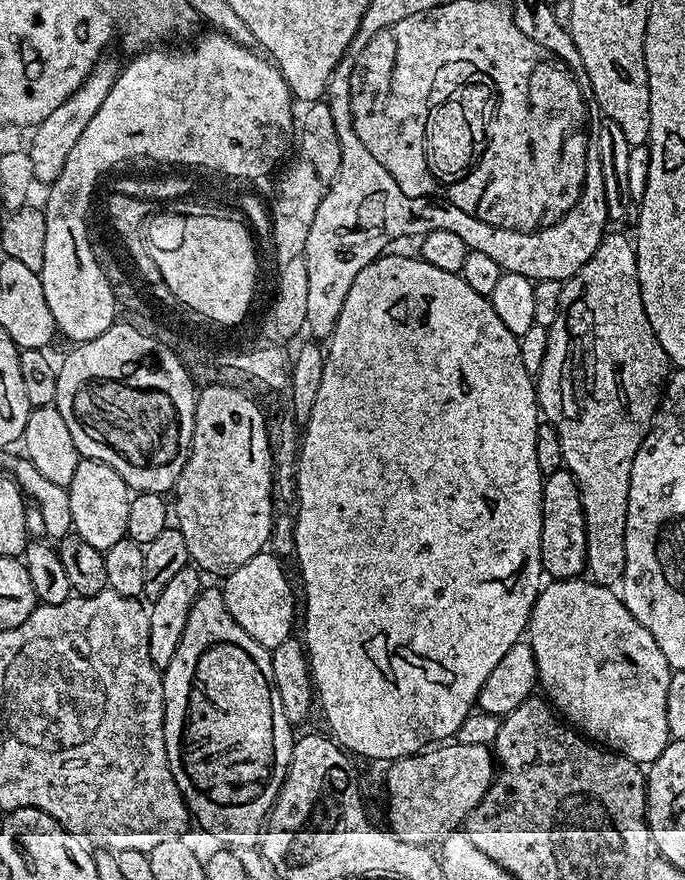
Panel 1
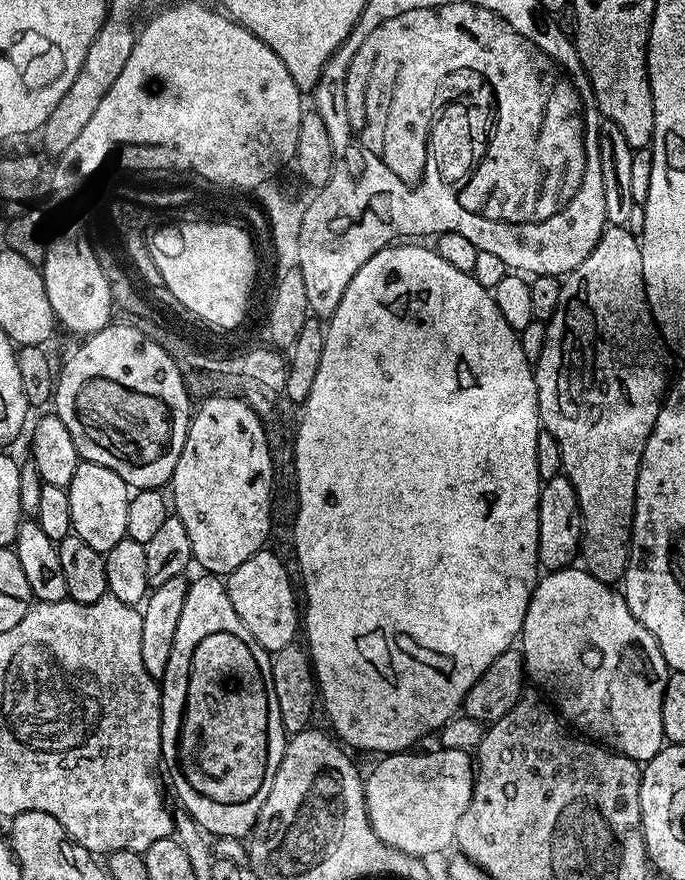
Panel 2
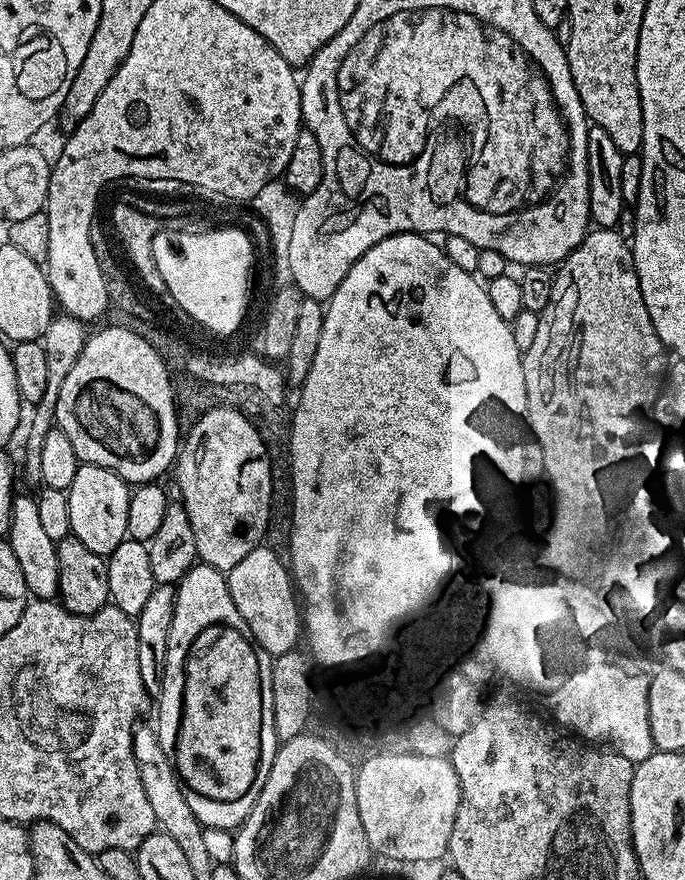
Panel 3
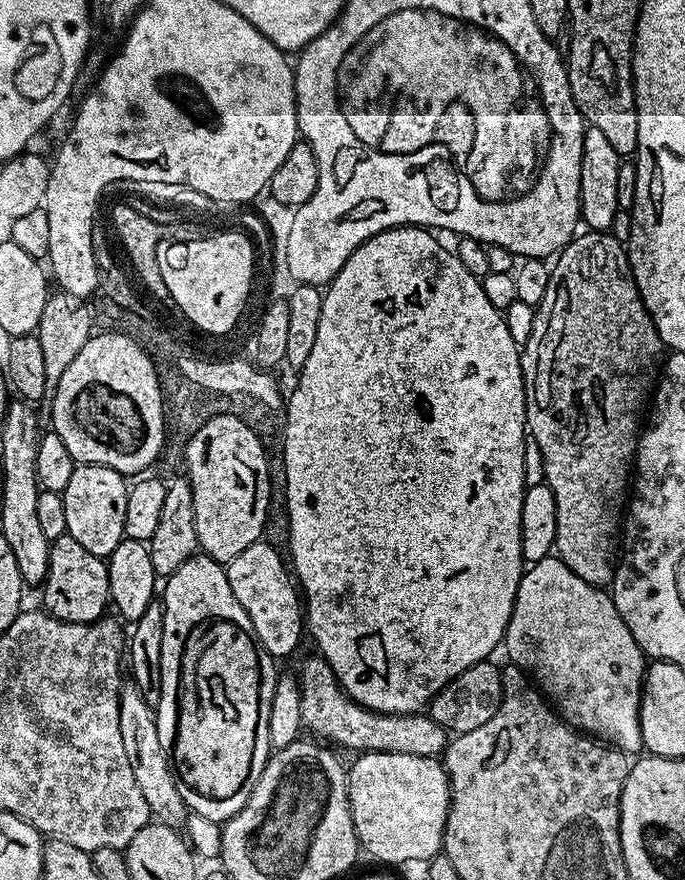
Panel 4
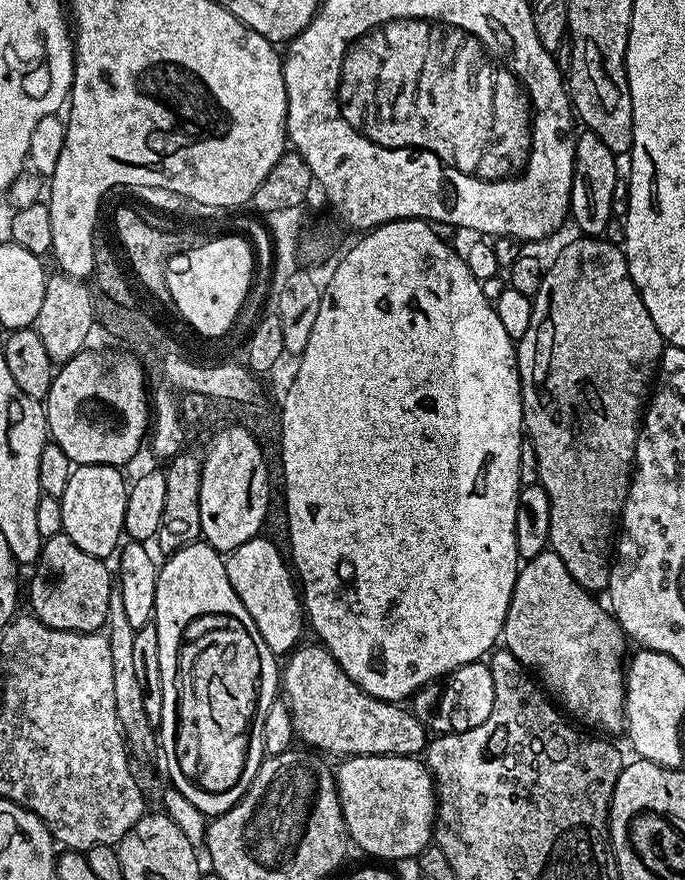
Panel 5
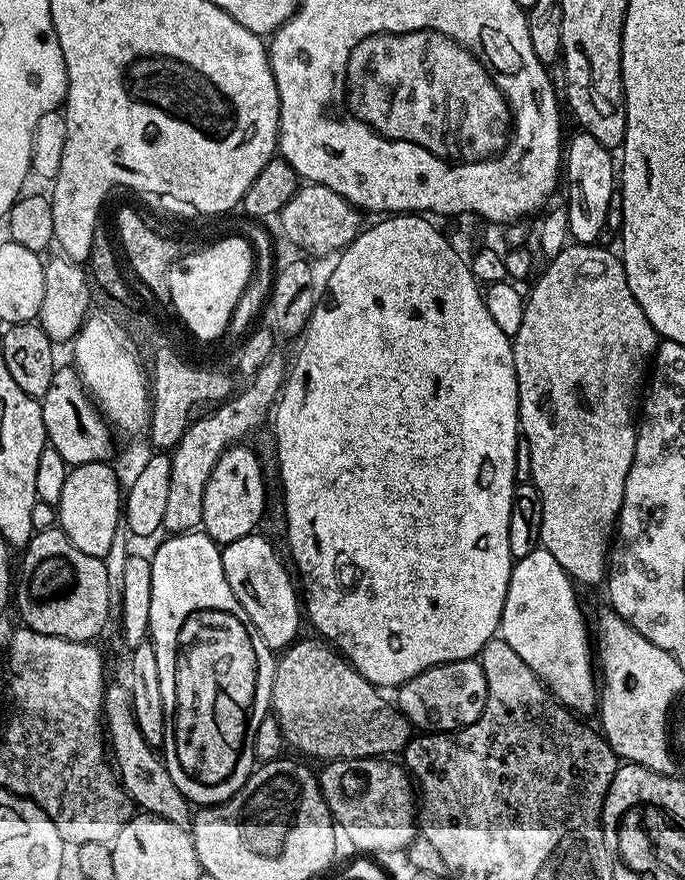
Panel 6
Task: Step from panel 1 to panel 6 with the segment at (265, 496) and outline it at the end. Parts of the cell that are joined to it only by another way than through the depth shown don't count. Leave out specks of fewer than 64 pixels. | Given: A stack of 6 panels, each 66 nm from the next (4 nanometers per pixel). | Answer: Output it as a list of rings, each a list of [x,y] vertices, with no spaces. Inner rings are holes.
[[[233,446],[223,452],[206,482],[206,498],[202,498],[202,528],[208,537],[223,546],[243,536],[251,536],[257,531],[260,515],[264,509],[264,475],[260,469],[260,460],[251,447]]]

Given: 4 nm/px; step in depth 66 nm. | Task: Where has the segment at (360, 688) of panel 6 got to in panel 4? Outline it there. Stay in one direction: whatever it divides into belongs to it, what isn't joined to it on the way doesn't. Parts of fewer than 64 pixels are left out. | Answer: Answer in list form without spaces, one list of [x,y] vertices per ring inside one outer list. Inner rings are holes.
[[[314,654],[302,666],[298,672],[300,689],[302,690],[302,718],[305,727],[314,733],[322,736],[321,739],[340,745],[355,752],[388,752],[418,755],[420,757],[439,757],[448,745],[448,733],[444,728],[438,726],[431,718],[431,715],[423,713],[387,713],[375,712],[357,703],[341,687],[340,681],[333,673],[331,666],[325,662],[323,656]]]

